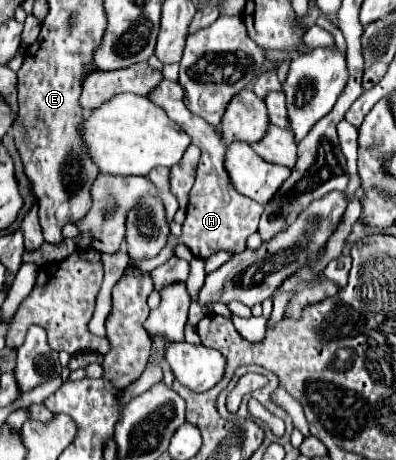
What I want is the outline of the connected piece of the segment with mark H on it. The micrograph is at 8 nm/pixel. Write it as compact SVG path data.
M162 79L158 89L154 89L154 93L146 95L150 101L154 101L154 105L162 107L166 111L166 115L176 121L178 125L182 125L182 129L186 129L186 133L192 137L194 145L198 145L202 149L202 157L198 163L198 173L196 173L196 183L190 191L190 203L186 209L186 221L182 225L182 237L180 239L170 239L168 247L162 249L162 253L154 259L142 261L136 267L144 269L144 271L154 271L158 265L162 265L170 255L172 255L172 247L176 243L184 243L196 257L210 257L216 251L232 251L232 253L240 253L246 249L246 239L258 229L258 219L264 211L262 205L258 205L256 201L240 195L232 185L230 179L226 175L224 169L224 145L218 137L218 133L214 131L212 125L206 125L206 121L202 121L202 117L194 115L186 105L184 105L184 93L182 87L178 83L172 83L168 79Z

